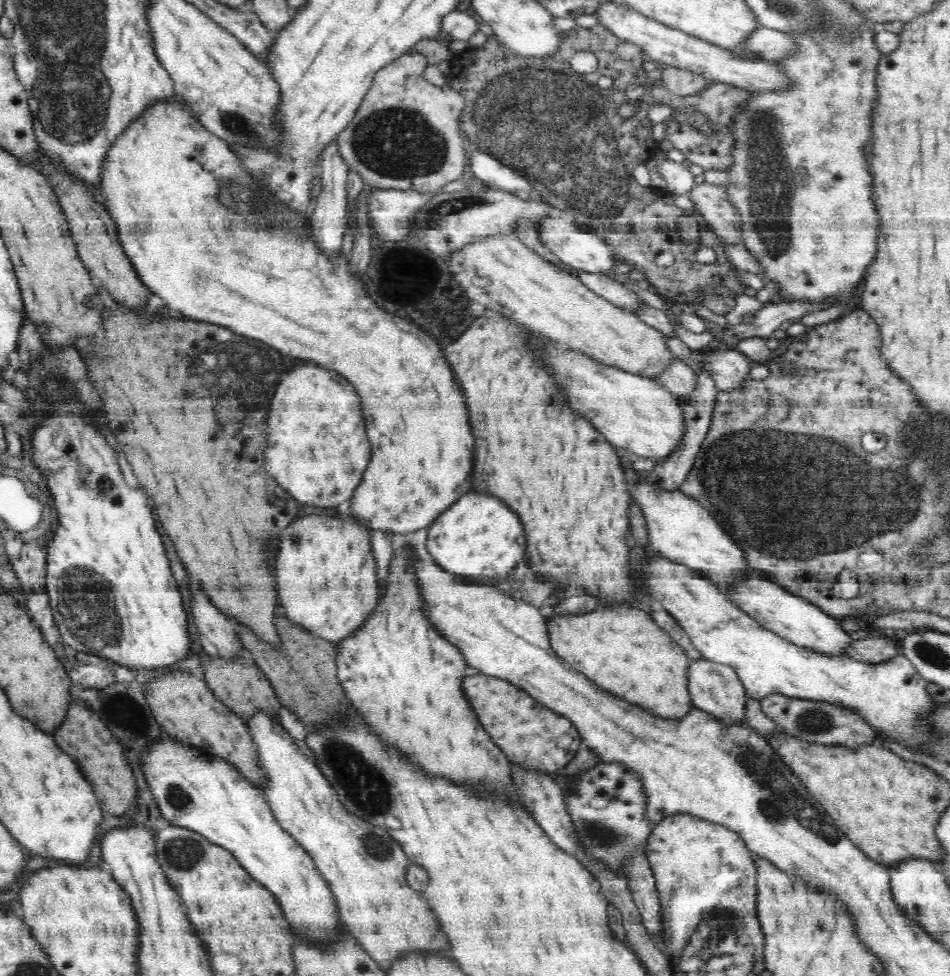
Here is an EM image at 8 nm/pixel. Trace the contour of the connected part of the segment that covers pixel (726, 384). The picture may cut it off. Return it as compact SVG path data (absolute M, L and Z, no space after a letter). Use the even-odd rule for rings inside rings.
M737 348L715 352L707 362L707 370L719 392L732 393L734 386L744 384L754 363Z

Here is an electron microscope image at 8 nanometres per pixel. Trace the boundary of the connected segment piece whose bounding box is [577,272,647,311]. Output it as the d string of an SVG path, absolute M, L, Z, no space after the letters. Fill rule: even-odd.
M580 272L577 278L587 288L590 288L590 290L609 300L612 304L619 306L621 309L626 309L627 311L638 310L642 306L642 302L647 304L640 296L630 292L625 284L620 284L619 281L613 280L608 275Z

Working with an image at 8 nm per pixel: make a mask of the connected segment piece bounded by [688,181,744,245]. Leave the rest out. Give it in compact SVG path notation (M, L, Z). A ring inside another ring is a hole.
M708 182L696 184L688 197L694 202L694 210L704 216L709 228L730 245L742 245L742 217L734 206L729 191L721 185Z

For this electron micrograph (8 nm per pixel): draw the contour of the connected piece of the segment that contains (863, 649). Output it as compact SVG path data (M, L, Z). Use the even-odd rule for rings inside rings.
M871 636L854 640L852 646L846 648L845 656L866 664L882 664L898 656L898 650L894 644L895 638L887 637Z

